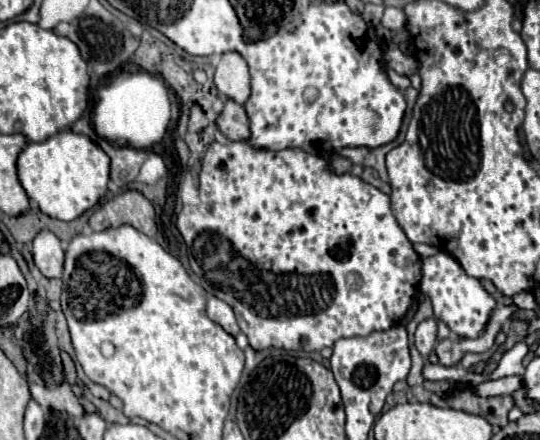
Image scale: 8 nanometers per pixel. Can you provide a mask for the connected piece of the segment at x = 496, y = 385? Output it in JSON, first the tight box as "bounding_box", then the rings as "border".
{"bounding_box":[473,376,521,396],"border":[[[507,376],[507,378],[497,378],[497,380],[485,380],[477,386],[473,386],[473,394],[505,396],[505,394],[513,394],[519,388],[521,388],[521,376]]]}

